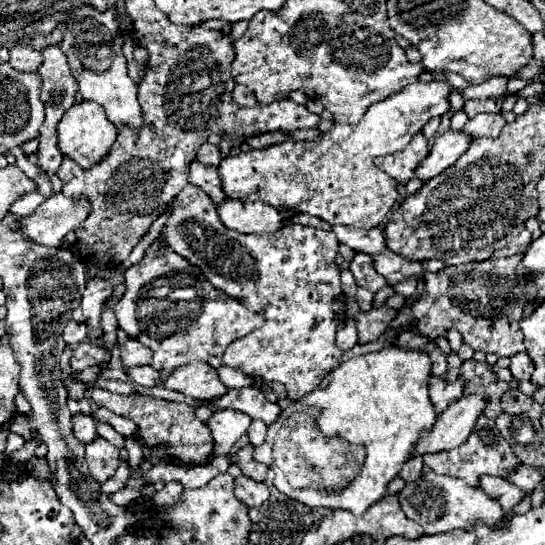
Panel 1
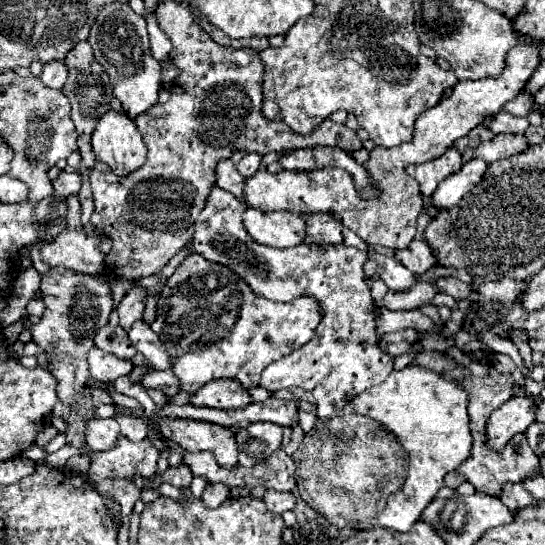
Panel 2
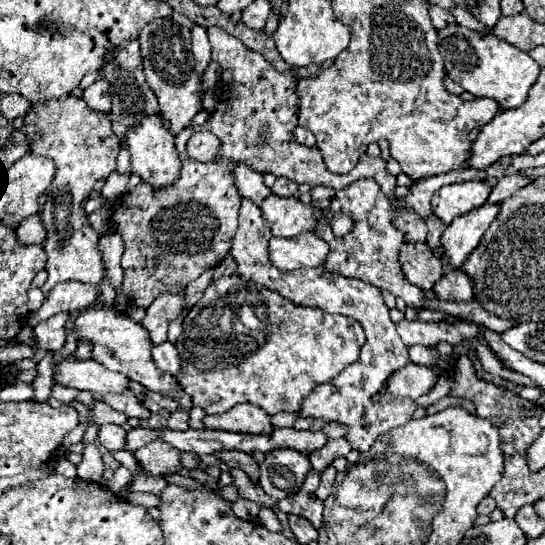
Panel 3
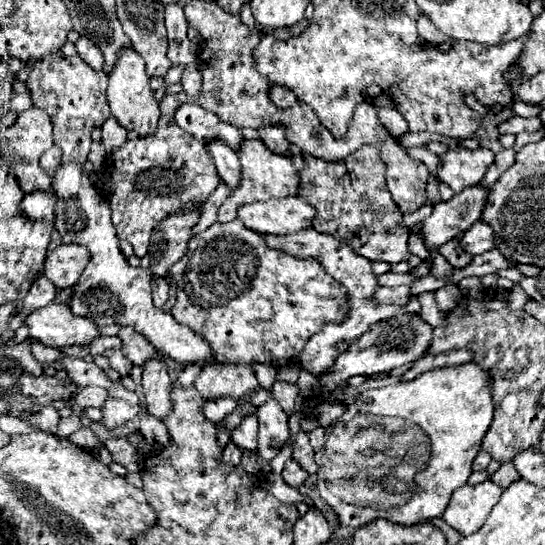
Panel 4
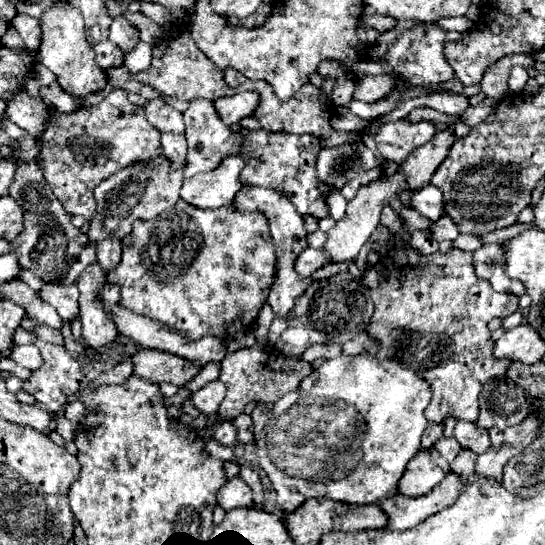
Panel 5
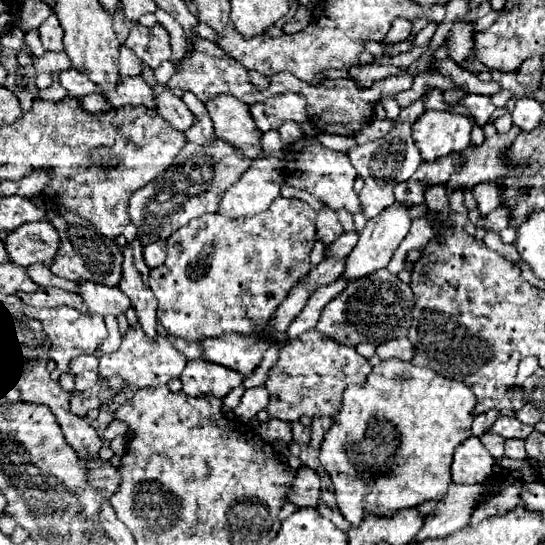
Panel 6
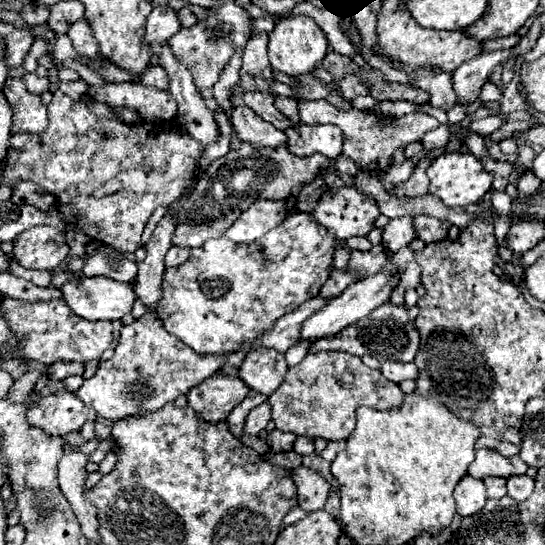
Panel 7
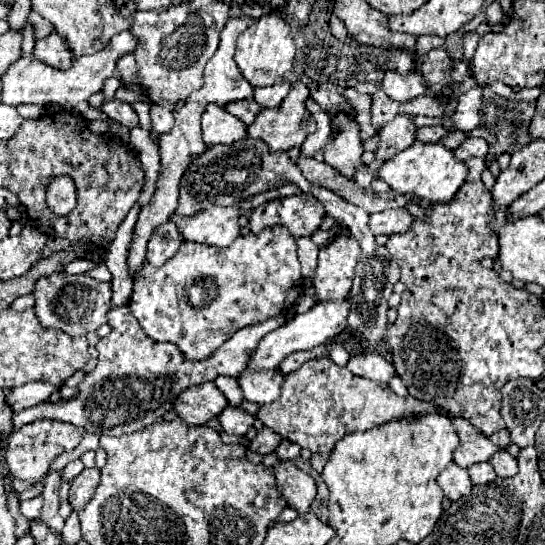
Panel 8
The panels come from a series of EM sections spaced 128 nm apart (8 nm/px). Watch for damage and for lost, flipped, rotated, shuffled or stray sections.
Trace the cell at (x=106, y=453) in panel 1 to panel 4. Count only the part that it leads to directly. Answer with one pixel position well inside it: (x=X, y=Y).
(x=155, y=380)

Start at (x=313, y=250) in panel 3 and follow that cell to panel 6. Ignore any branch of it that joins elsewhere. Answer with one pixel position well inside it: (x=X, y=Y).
(x=251, y=195)

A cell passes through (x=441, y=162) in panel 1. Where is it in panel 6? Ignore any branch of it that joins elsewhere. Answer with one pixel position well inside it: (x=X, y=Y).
(x=377, y=245)

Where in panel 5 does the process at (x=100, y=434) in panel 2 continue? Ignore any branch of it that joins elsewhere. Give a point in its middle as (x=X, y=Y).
(x=29, y=357)

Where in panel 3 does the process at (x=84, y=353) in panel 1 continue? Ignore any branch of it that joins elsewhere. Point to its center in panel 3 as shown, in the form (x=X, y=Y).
(x=88, y=376)

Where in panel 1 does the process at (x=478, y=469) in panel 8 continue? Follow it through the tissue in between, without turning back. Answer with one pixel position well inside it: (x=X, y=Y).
(x=503, y=492)

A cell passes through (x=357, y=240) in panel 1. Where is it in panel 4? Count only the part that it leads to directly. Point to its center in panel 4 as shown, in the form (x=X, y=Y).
(x=479, y=241)

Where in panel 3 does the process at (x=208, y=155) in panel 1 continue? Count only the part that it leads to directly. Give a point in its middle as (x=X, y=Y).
(x=283, y=187)

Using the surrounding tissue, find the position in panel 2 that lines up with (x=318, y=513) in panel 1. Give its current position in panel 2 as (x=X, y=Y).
(x=352, y=529)

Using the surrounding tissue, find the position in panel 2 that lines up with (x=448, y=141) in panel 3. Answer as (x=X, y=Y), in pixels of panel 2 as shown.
(x=419, y=107)

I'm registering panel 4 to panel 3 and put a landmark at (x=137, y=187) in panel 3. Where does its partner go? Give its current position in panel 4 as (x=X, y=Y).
(x=127, y=149)

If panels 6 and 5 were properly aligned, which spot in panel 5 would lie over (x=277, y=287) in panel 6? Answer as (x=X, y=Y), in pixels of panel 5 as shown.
(x=238, y=284)

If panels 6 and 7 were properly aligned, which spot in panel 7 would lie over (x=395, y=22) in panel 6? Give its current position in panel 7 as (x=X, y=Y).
(x=429, y=65)

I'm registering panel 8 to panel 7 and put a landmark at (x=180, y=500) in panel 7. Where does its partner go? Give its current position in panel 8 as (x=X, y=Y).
(x=174, y=504)

